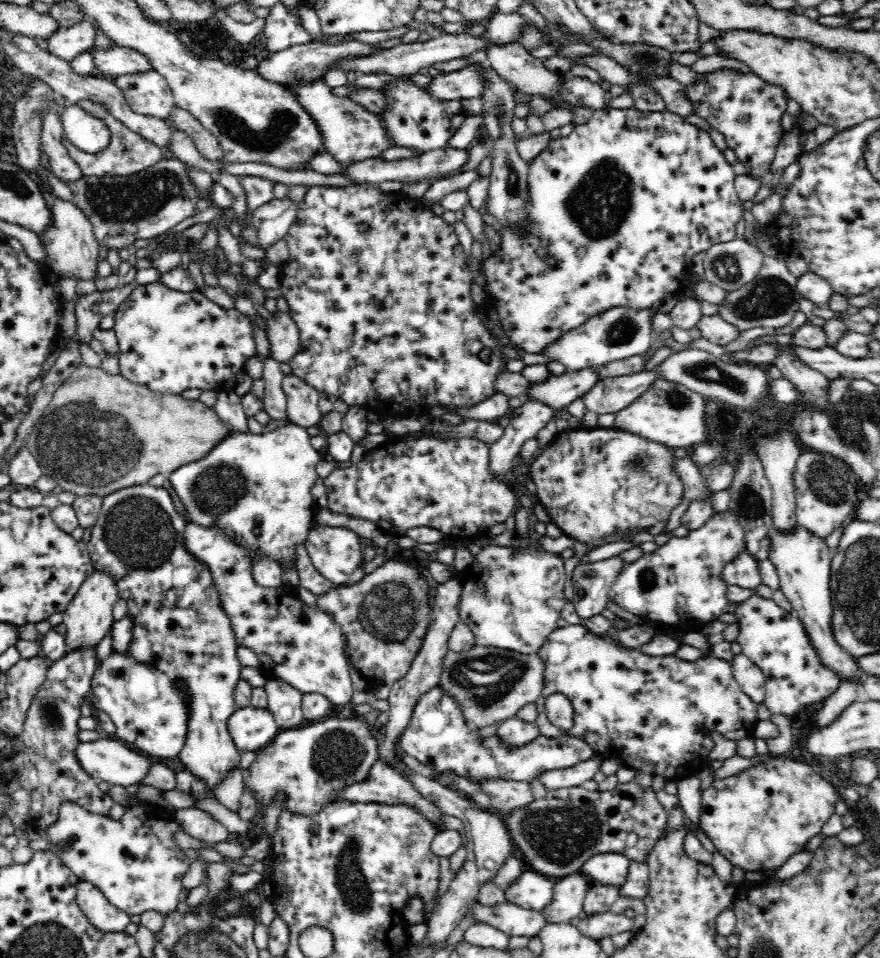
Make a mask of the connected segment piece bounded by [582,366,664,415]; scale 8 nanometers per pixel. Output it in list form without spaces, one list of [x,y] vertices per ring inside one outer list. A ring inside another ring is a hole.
[[[659,366],[642,372],[606,377],[598,381],[582,400],[588,411],[598,415],[620,412],[660,379],[664,378]]]

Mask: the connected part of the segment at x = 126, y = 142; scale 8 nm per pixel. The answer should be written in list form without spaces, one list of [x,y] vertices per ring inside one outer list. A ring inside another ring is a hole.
[[[79,100],[78,105],[84,109],[90,115],[102,119],[110,131],[110,136],[113,140],[113,144],[110,144],[100,150],[100,152],[84,152],[79,148],[76,148],[70,140],[65,136],[62,139],[63,145],[67,148],[68,155],[74,159],[74,162],[78,163],[78,167],[82,169],[82,174],[90,176],[126,176],[131,177],[134,172],[140,172],[156,164],[160,158],[164,155],[164,150],[160,146],[156,146],[153,142],[146,140],[140,133],[135,133],[130,130],[121,120],[118,120],[115,116],[111,115],[109,110],[102,104],[98,104],[91,100]]]

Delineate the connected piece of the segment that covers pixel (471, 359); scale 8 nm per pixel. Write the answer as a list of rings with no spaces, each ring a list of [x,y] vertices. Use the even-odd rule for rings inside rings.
[[[360,183],[357,187],[352,184],[316,184],[309,186],[308,192],[304,194],[303,201],[296,210],[296,218],[283,239],[288,245],[290,256],[284,265],[279,266],[282,275],[281,287],[288,313],[295,320],[300,334],[299,350],[288,360],[288,364],[298,378],[305,380],[322,394],[333,394],[348,406],[359,405],[367,410],[375,410],[382,418],[424,416],[430,414],[434,407],[444,407],[449,409],[448,413],[458,414],[455,409],[471,409],[497,392],[495,380],[503,350],[497,338],[485,326],[488,319],[483,319],[484,317],[476,312],[481,307],[478,302],[480,294],[474,287],[467,265],[467,255],[458,241],[454,225],[443,219],[442,215],[438,216],[434,211],[424,207],[423,200],[411,195],[407,189],[389,193],[378,189],[372,183]],[[482,348],[490,348],[492,351],[488,362],[483,362],[478,357],[478,352]]]

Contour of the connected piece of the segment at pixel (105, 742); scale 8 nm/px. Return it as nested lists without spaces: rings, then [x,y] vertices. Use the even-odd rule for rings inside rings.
[[[102,737],[94,742],[81,743],[76,748],[76,759],[84,771],[98,782],[112,785],[138,786],[143,784],[154,763],[137,750],[115,737]]]

